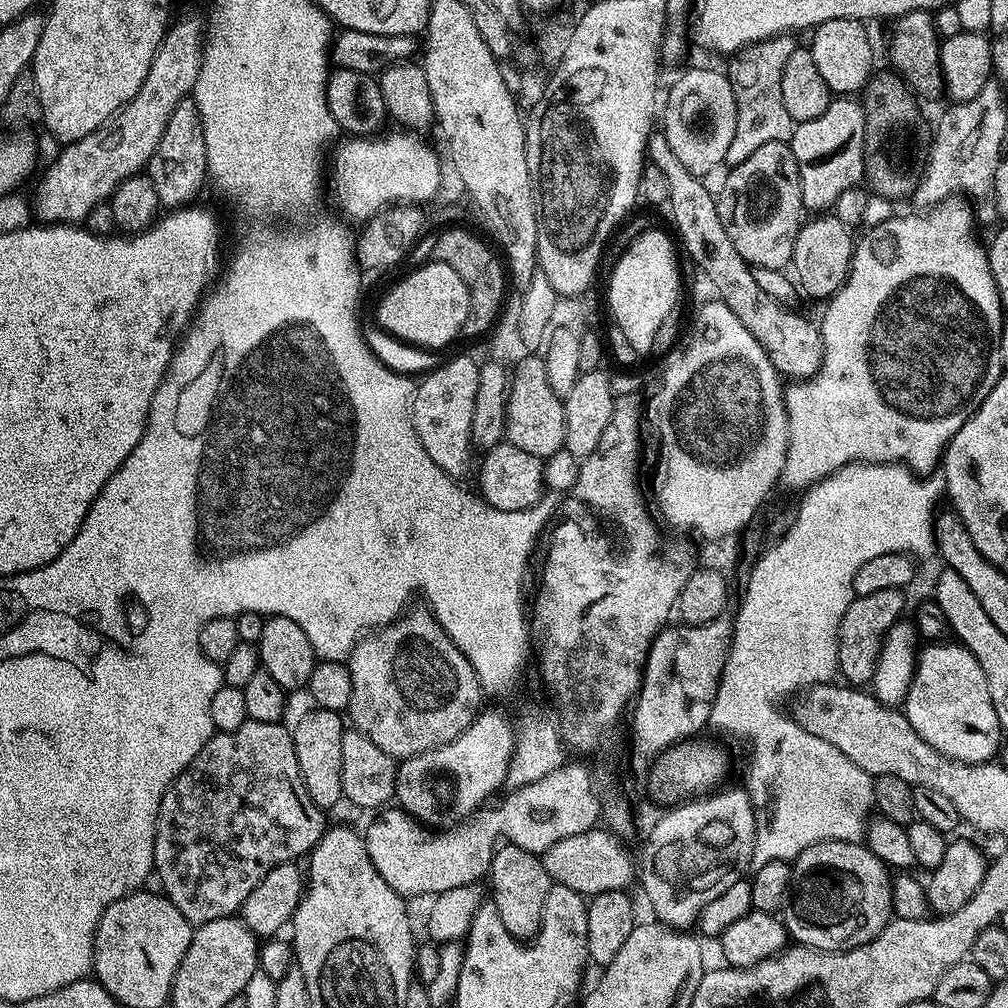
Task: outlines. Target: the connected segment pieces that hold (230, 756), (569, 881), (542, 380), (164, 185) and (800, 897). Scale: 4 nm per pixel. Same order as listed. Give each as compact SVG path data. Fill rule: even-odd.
M248 720L233 732L216 732L208 739L206 746L202 746L202 750L190 762L188 769L176 777L175 782L169 786L162 798L156 819L154 872L157 877L160 875L160 882L164 886L162 888L163 895L167 896L170 902L174 902L174 906L178 906L178 910L182 910L182 914L188 919L188 923L193 926L214 922L218 918L236 916L240 911L242 902L246 902L250 890L254 890L254 886L258 886L258 882L262 878L266 878L266 874L271 868L275 868L278 864L299 861L299 856L301 858L307 857L311 853L312 847L322 838L326 827L325 813L312 801L306 790L302 770L298 766L298 754L295 753L291 731L287 727L284 729L284 726L280 722L271 724L270 722Z
M597 826L582 834L574 834L570 838L562 838L562 842L554 842L542 859L549 876L553 881L577 894L591 898L600 892L618 892L631 889L631 884L638 876L638 860L623 844L621 837L615 831L603 832L603 827Z
M524 354L515 363L516 372L514 368L508 390L507 443L522 446L522 450L541 458L553 456L564 448L566 438L566 414L561 393L555 392L550 378L546 378L543 355Z
M189 98L174 106L174 114L170 114L170 122L166 122L162 142L158 142L158 150L154 150L146 174L150 182L154 182L154 190L158 190L160 207L164 210L175 210L191 205L195 201L192 199L203 190L204 180L209 179L206 138L195 99Z
M820 840L803 848L792 864L792 883L783 905L782 919L789 937L797 945L809 943L808 936L825 936L837 940L837 945L852 946L872 940L893 915L892 882L889 865L885 864L867 843L854 840Z

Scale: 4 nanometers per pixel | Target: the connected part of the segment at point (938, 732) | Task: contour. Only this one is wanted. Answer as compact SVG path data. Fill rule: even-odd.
M928 642L923 645L902 711L916 733L942 754L968 764L983 764L995 757L992 755L999 750L1002 735L986 674L978 658L974 658L963 643L944 643Z

